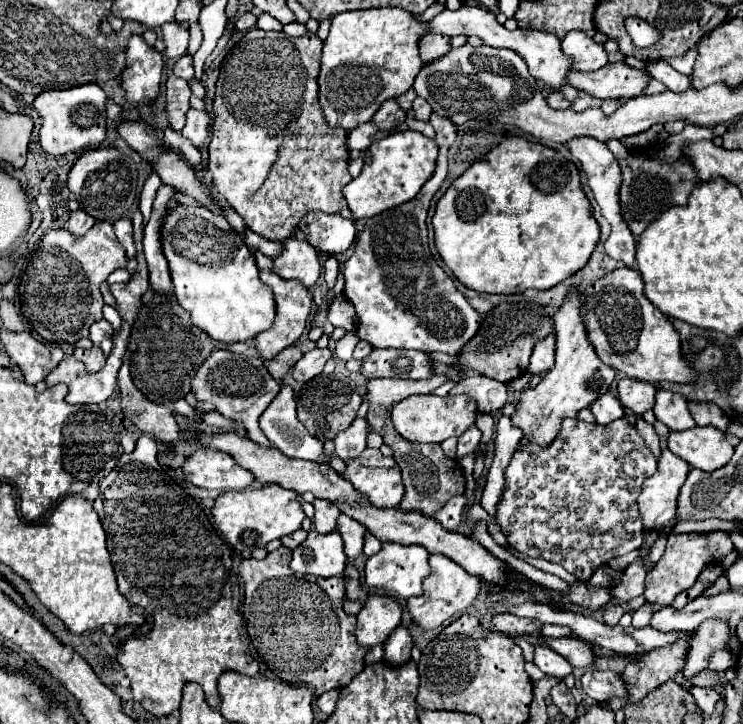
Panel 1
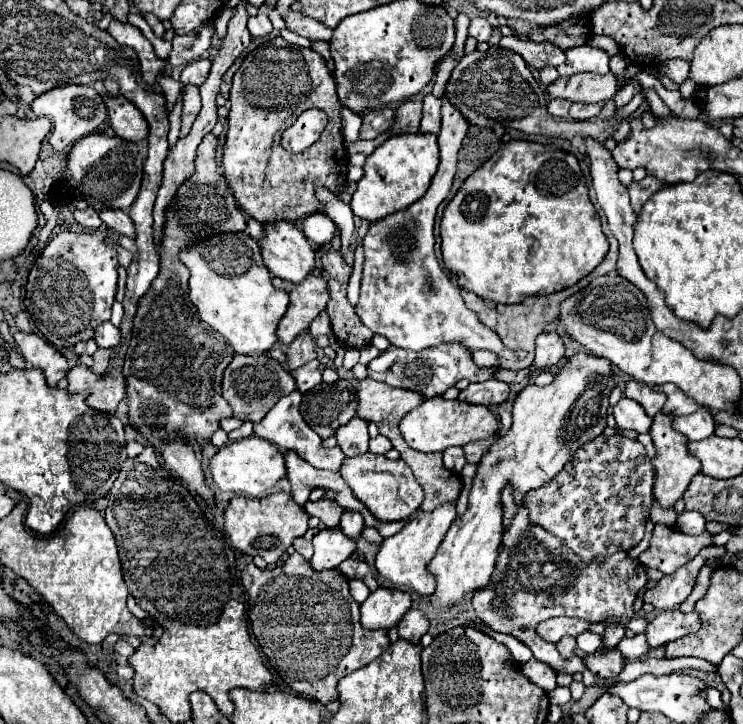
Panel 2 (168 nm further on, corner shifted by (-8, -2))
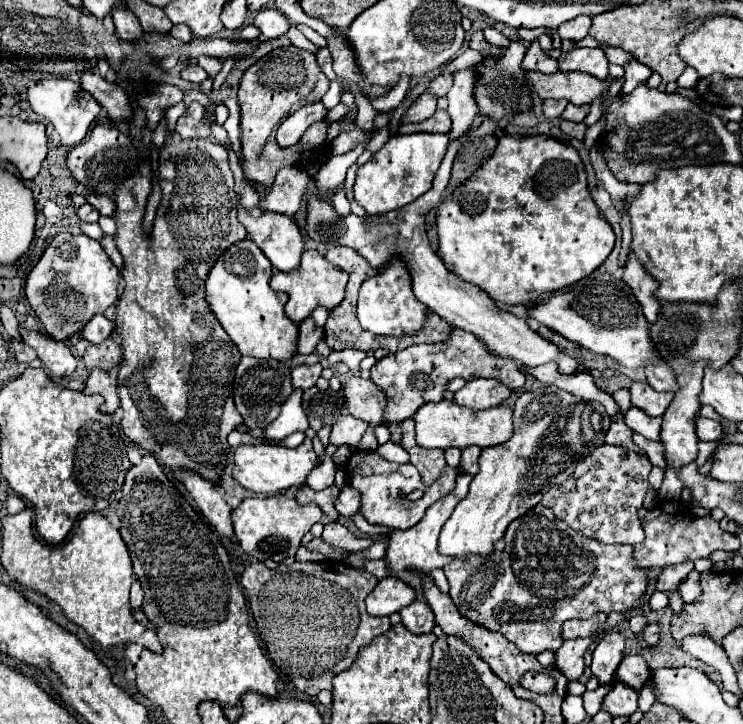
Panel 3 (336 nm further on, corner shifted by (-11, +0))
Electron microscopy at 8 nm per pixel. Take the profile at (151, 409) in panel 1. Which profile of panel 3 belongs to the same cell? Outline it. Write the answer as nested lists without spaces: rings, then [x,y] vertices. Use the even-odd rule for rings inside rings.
[[[180,470],[176,476],[188,488],[190,496],[196,500],[198,512],[206,518],[212,530],[216,530],[220,536],[230,538],[232,536],[232,520],[230,520],[232,508],[226,504],[224,494],[218,490],[218,486],[208,482],[206,478],[200,478],[196,470]]]

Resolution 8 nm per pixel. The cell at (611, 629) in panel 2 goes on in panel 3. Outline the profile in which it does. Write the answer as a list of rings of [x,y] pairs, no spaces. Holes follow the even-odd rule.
[[[606,630],[600,640],[596,650],[592,652],[592,664],[590,670],[594,676],[598,676],[600,684],[606,684],[614,678],[616,666],[622,660],[622,652],[624,652],[624,636],[620,630]]]

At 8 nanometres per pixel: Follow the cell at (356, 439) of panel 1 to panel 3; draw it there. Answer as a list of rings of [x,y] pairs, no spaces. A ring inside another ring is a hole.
[[[340,416],[336,420],[336,424],[332,426],[330,444],[334,444],[334,446],[348,444],[354,448],[362,440],[362,434],[366,432],[366,428],[368,428],[368,424],[364,420],[358,420],[352,416]]]

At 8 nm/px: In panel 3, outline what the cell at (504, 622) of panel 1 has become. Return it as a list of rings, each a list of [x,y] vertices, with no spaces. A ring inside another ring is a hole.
[[[602,612],[594,614],[590,620],[568,620],[562,626],[562,638],[592,636],[592,634],[596,634],[600,630],[600,626],[604,626],[604,622],[606,622],[606,616]]]

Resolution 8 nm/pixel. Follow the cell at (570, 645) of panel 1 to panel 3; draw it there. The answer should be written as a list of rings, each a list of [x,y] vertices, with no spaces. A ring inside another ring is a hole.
[[[626,654],[616,670],[616,678],[634,690],[640,690],[650,680],[650,668],[640,654]]]

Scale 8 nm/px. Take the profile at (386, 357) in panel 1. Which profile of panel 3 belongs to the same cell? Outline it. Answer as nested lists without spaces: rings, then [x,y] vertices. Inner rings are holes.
[[[454,328],[448,342],[438,344],[416,344],[408,346],[406,350],[400,350],[396,354],[388,354],[386,358],[378,360],[372,366],[372,380],[374,384],[386,394],[388,406],[386,406],[386,422],[396,424],[402,422],[414,412],[426,404],[426,402],[440,402],[444,398],[444,392],[448,390],[448,382],[454,378],[464,380],[476,380],[476,378],[494,378],[506,384],[508,388],[520,388],[526,382],[524,372],[520,370],[518,362],[494,356],[480,338],[474,334],[468,334],[466,330]]]

